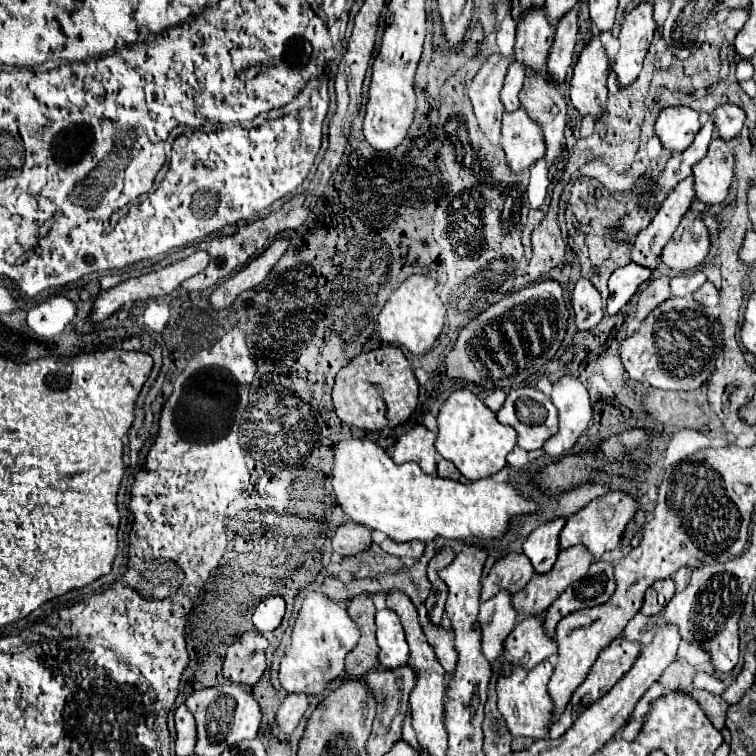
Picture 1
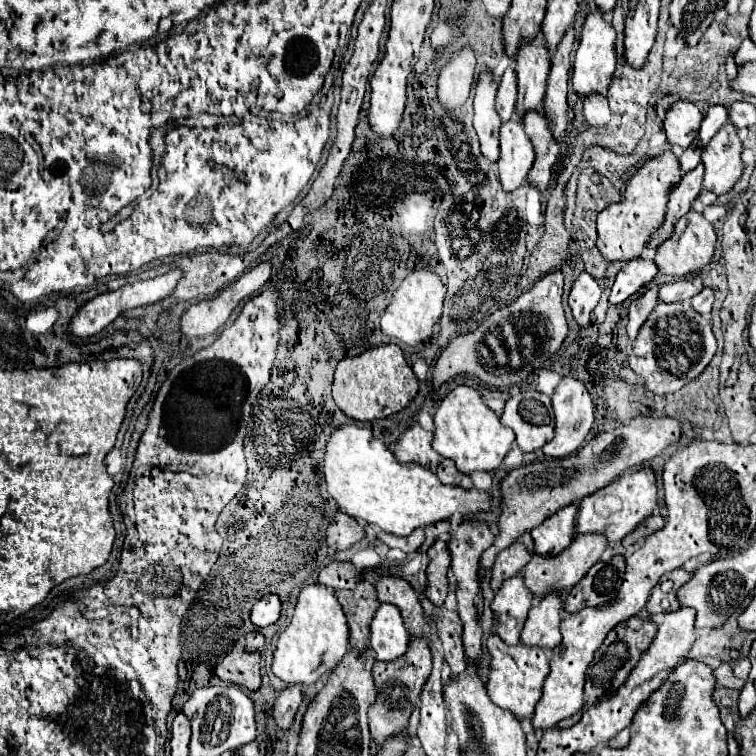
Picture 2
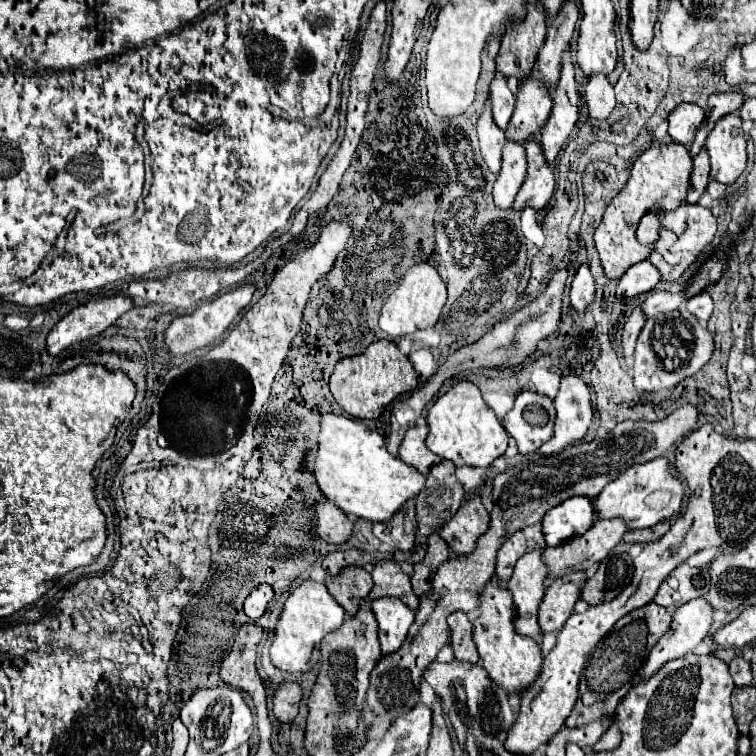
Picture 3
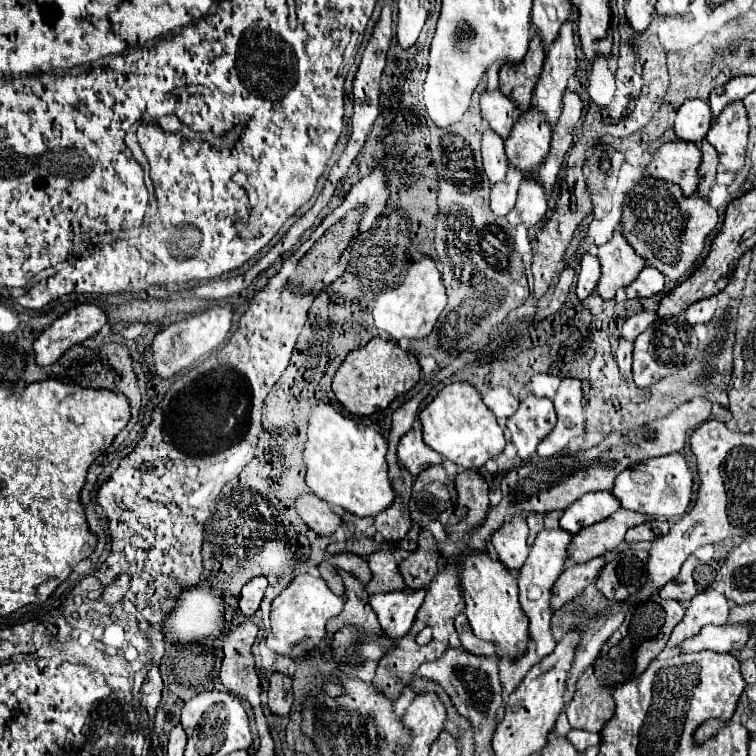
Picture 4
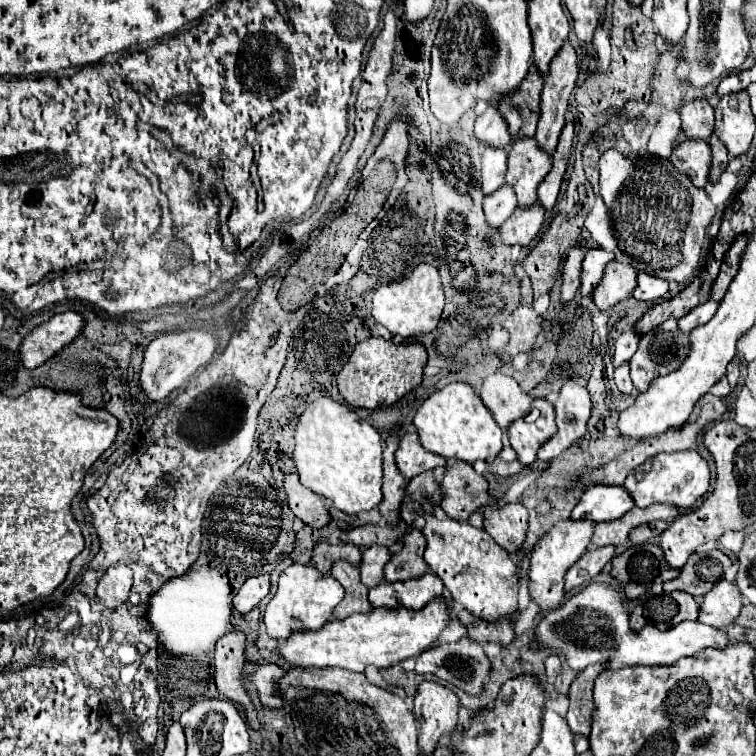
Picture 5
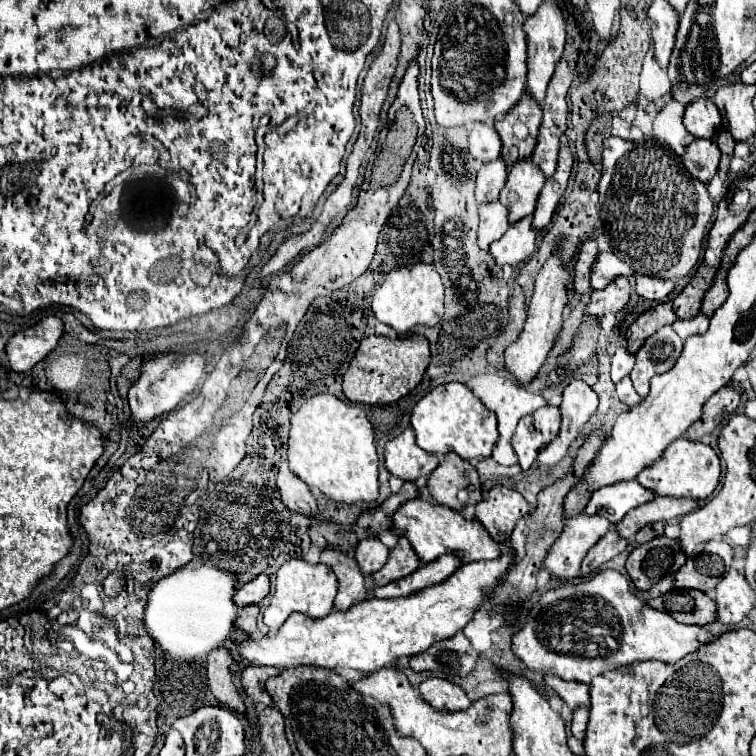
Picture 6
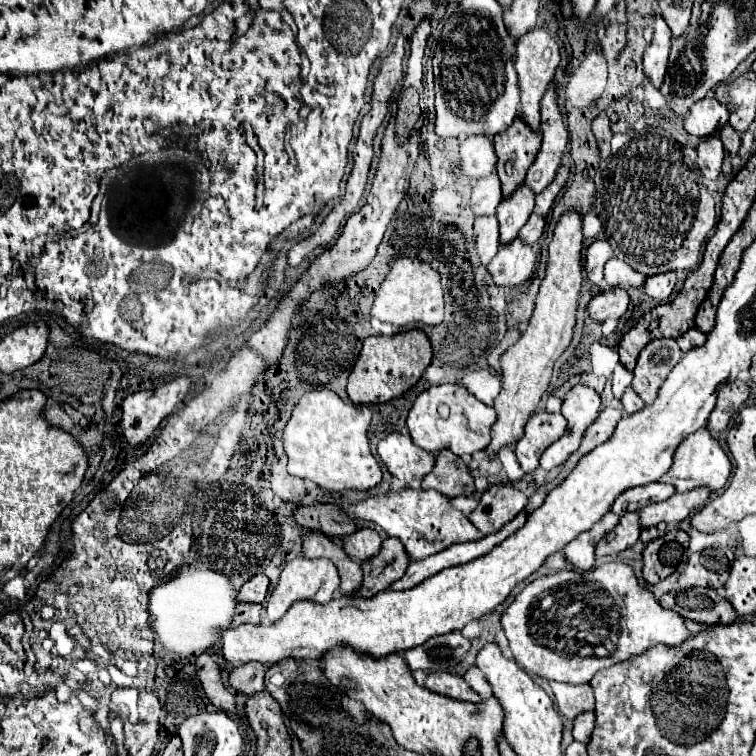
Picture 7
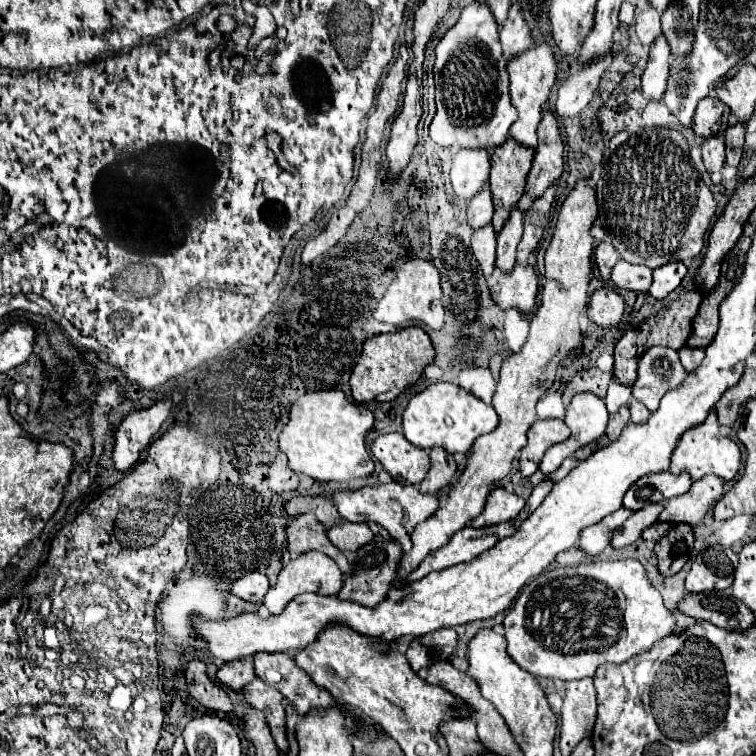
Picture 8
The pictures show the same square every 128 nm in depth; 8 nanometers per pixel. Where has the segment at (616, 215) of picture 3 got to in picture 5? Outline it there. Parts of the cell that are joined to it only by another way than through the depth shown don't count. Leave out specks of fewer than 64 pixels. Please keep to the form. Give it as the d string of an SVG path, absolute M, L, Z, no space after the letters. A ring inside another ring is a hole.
M684 140L680 142L672 154L670 162L678 172L686 172L696 188L704 188L708 182L708 162L712 154L708 152L708 142L704 140ZM612 260L604 268L604 276L592 296L598 308L608 310L616 306L620 300L628 298L634 288L636 288L636 270L630 264Z

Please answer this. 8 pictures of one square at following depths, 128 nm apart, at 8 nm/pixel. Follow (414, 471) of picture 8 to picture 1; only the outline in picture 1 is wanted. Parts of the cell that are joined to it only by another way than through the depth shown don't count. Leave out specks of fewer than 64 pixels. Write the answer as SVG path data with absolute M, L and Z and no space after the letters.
M422 424L414 426L404 436L400 436L400 440L394 444L392 460L396 464L416 462L424 474L434 474L436 472L434 440L436 440L434 432L430 432Z

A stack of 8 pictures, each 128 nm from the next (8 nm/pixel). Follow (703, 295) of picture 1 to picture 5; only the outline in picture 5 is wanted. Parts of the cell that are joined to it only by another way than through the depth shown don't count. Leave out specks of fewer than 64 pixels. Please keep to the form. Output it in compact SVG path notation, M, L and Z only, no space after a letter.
M708 300L708 302L704 302L704 304L696 306L694 310L690 310L686 316L682 316L682 318L678 320L680 330L690 334L696 326L706 324L706 322L716 314L716 310L718 310L718 302L714 302L714 300Z

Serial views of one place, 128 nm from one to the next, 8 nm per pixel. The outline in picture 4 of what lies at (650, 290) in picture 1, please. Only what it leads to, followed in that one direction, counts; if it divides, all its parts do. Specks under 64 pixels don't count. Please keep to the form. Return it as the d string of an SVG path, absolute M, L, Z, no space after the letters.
M620 338L620 346L616 350L616 362L618 362L618 368L624 376L632 374L632 348L634 348L634 342Z

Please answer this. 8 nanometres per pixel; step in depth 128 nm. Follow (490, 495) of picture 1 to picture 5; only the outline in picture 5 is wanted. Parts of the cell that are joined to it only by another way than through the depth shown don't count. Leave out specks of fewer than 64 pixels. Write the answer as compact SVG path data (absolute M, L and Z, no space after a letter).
M328 396L314 400L298 420L294 462L300 482L346 514L360 514L382 502L382 438L354 410Z

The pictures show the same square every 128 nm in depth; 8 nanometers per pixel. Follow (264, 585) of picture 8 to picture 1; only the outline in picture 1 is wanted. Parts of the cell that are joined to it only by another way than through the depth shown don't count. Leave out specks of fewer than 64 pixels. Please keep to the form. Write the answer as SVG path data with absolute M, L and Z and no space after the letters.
M272 596L272 598L266 598L262 600L254 614L252 614L252 624L256 626L258 632L272 632L280 626L282 618L284 618L284 600L280 596Z

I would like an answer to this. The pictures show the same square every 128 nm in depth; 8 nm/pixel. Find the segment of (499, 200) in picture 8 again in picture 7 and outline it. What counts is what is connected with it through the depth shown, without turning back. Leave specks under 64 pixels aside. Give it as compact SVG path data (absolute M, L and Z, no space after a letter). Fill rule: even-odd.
M516 116L512 126L494 136L494 148L498 156L496 172L500 176L504 196L510 196L524 182L526 170L530 168L540 150L540 142L542 134L538 130L530 130L528 124L520 120L520 116ZM508 160L514 162L512 172L504 170L504 164Z

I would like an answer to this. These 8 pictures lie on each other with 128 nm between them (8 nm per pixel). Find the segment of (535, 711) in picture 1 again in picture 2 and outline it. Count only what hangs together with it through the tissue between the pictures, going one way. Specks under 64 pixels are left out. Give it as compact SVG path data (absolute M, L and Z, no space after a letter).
M494 632L488 638L488 652L492 656L490 660L490 678L486 684L488 696L504 710L512 712L518 720L532 718L534 716L534 706L538 704L542 696L542 684L546 676L550 674L550 664L540 648L524 648L522 644L518 646L506 646Z

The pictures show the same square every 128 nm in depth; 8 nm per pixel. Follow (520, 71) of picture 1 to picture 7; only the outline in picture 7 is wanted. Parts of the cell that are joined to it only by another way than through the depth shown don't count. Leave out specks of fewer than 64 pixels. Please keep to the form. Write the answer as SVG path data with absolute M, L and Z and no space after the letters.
M468 136L460 146L460 168L474 182L480 176L488 176L496 166L496 154L492 138Z

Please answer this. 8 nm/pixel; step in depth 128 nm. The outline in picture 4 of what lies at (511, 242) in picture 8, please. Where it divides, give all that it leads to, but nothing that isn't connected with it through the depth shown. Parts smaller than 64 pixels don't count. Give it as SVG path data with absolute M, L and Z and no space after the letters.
M536 106L520 112L510 136L504 140L508 162L516 164L524 174L534 172L548 154L550 136L552 128Z

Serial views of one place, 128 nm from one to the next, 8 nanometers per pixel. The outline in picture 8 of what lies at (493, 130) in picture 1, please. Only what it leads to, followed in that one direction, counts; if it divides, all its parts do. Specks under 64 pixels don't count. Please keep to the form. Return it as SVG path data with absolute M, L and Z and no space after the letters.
M484 186L470 202L468 202L468 222L470 226L482 228L484 224L492 222L494 214L494 202L492 202L492 192L488 186Z

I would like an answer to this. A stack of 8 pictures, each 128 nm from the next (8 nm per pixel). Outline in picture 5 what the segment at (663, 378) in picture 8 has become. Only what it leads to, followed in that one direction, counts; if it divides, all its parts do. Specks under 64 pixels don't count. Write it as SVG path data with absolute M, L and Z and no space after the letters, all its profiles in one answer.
M670 318L664 324L652 328L650 332L646 332L642 336L636 354L630 358L630 376L632 376L634 386L640 392L648 390L648 386L650 386L650 382L654 378L666 376L666 374L674 372L676 368L680 368L680 364L686 360L688 352L690 352L690 338L688 338L688 334L680 332L680 328L678 328L678 324L676 324L674 318Z

